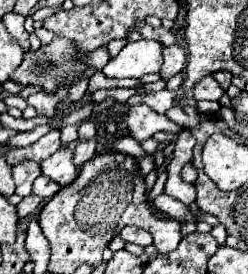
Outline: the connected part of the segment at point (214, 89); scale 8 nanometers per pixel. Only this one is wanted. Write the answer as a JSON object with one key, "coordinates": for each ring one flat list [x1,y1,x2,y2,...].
{"coordinates":[[204,77,202,81,198,81,194,85,194,99,196,101,202,101,202,99,218,101,222,95,224,95,224,89,214,81,214,77]]}

